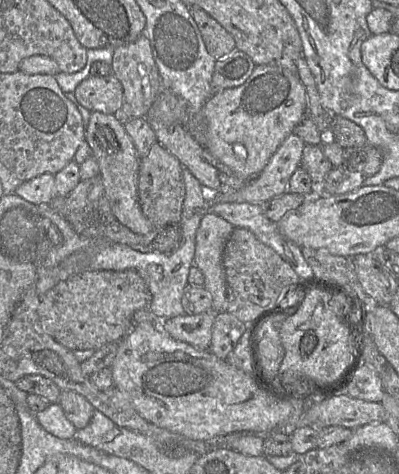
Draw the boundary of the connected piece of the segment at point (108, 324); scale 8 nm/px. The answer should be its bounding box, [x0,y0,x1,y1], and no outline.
[38,269,151,350]

